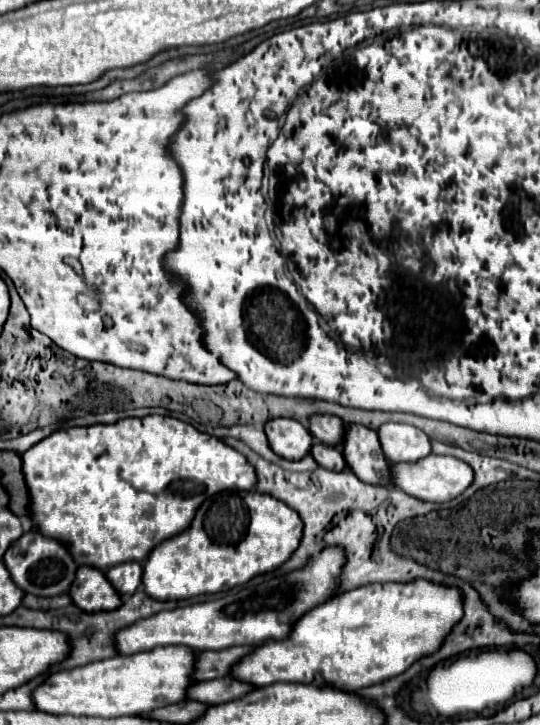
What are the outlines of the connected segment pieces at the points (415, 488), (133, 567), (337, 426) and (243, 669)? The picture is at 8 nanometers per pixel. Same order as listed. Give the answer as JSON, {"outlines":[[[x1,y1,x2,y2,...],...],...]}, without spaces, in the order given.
{"outlines":[[[430,454,428,458,422,458,420,462,414,464,392,464,392,474,396,474,396,488,426,502,454,500,474,482,474,470,470,464,454,456,436,456,436,454]],[[126,562,126,564,114,566,106,572,106,578,110,580,110,584,114,586,114,590,118,594,122,594,122,596,132,594,142,580,142,564]],[[320,416,320,418,312,418,310,422,310,432,316,440,320,440,322,444,328,446,338,446,344,442,346,436,346,422,338,416]],[[414,578,412,582,360,586,338,594,332,602,324,602,320,610,304,614,304,618,296,624,292,638,286,638,284,642,264,642,258,646,252,658,244,658,244,662,232,670,232,676,260,688,274,682,312,682,314,678,324,678,336,688,360,690,394,678,406,672,416,660,436,654,462,618,464,594,458,586,436,584,424,578]]]}

